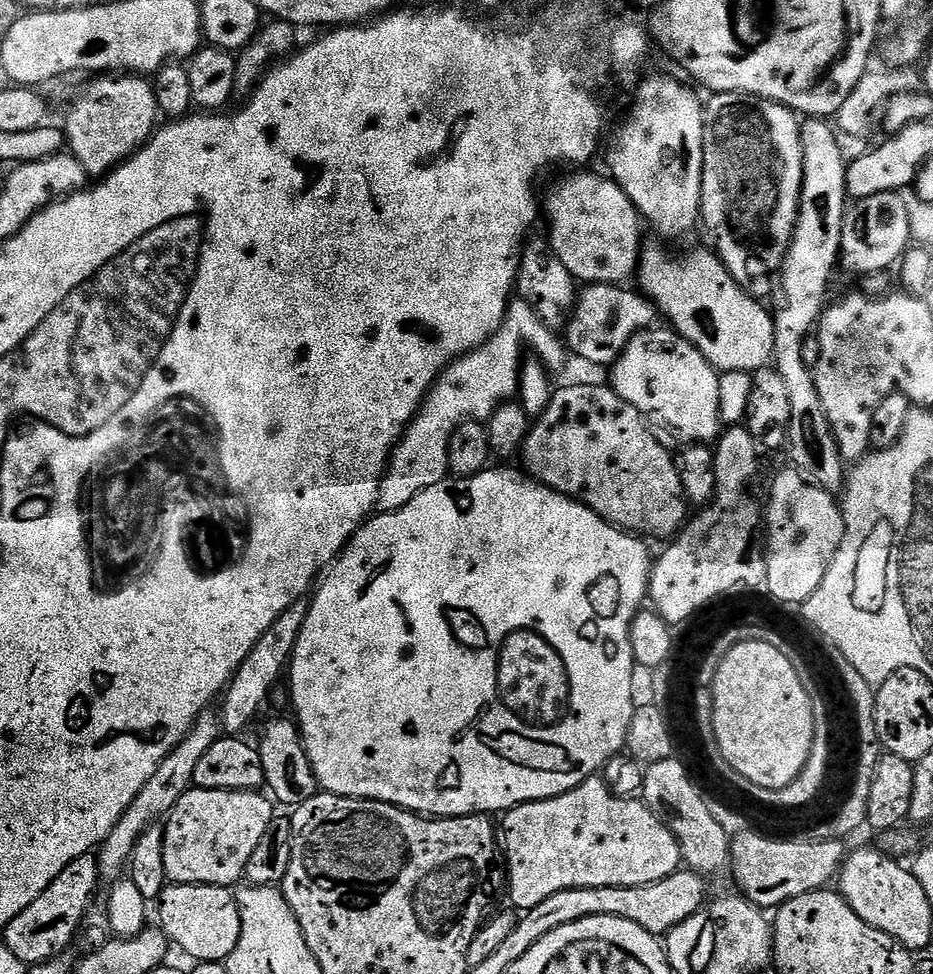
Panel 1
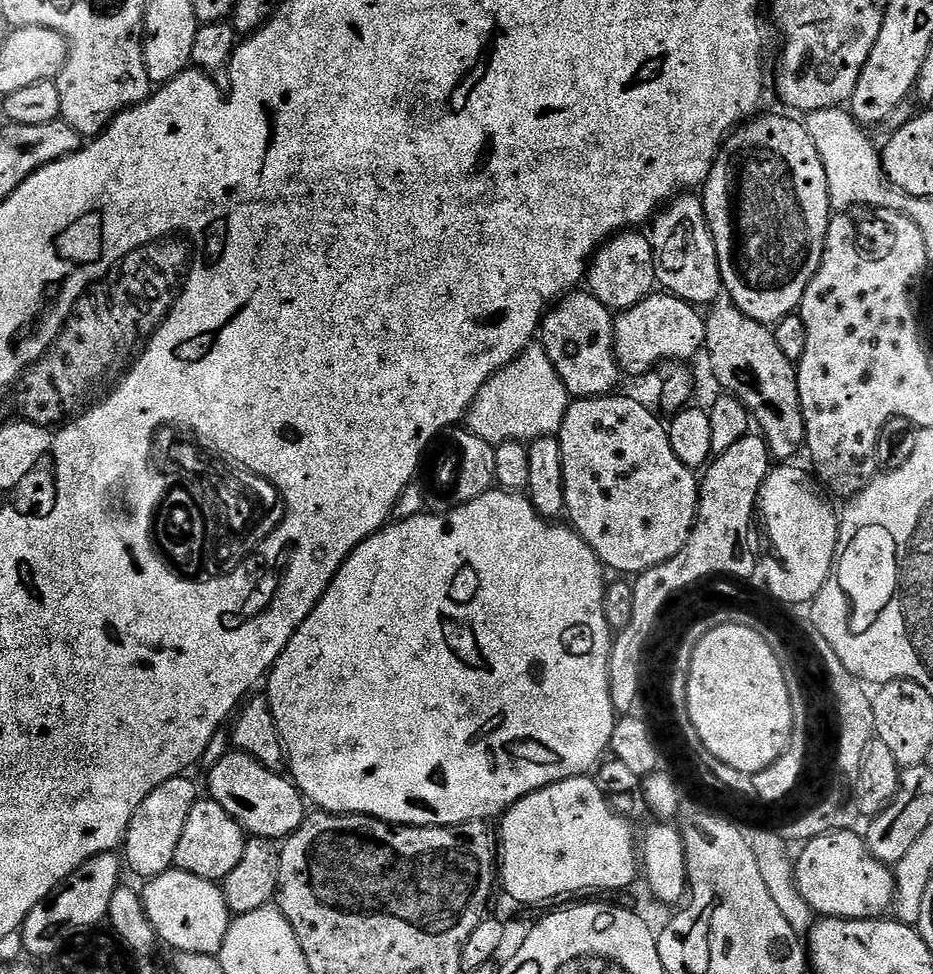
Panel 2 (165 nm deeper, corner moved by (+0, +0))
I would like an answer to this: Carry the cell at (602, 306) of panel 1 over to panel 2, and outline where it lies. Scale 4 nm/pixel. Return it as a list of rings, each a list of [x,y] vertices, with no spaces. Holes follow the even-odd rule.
[[[653,294],[647,296],[638,306],[625,308],[615,317],[614,346],[616,347],[616,360],[621,369],[632,376],[644,376],[655,364],[663,360],[692,360],[696,355],[701,355],[706,344],[706,323],[703,315],[699,316],[697,305],[688,304],[685,300],[671,294]]]

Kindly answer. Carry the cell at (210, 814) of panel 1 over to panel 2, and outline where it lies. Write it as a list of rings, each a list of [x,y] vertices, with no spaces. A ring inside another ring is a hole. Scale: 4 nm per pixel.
[[[211,798],[197,799],[190,810],[190,818],[186,818],[186,826],[182,829],[182,838],[178,841],[175,867],[183,872],[194,874],[198,878],[206,878],[222,882],[238,862],[242,862],[246,833],[233,816],[226,814],[218,802]]]

